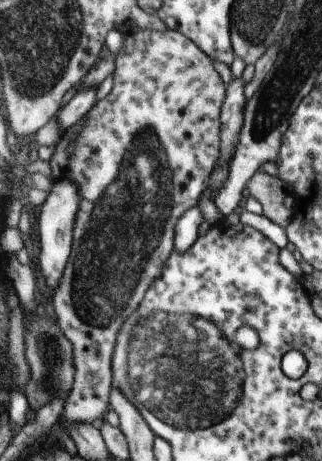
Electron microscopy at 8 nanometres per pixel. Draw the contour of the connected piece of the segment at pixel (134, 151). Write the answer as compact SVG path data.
M140 29L122 35L123 43L119 52L115 54L115 70L111 74L113 78L112 89L103 100L96 102L96 104L94 103L86 113L87 117L84 120L84 127L76 137L74 152L62 172L64 177L68 177L77 186L80 197L77 215L75 216L71 232L69 258L62 271L61 279L53 290L52 297L52 306L56 311L60 330L63 330L68 342L71 342L71 347L74 351L75 381L67 394L63 412L60 416L61 422L57 423L60 430L65 434L67 434L65 430L78 421L92 425L98 422L98 420L103 419L107 406L110 403L110 390L113 385L112 358L116 338L118 338L128 318L132 317L137 311L149 287L152 286L156 278L161 276L161 271L165 267L167 258L171 256L174 250L174 230L176 224L188 209L196 207L196 202L198 202L202 190L208 184L208 178L210 178L210 172L212 172L212 168L216 164L216 158L219 158L218 126L221 126L221 122L218 122L218 110L222 110L222 98L225 96L224 86L220 82L220 76L212 68L212 62L204 56L203 51L191 39L170 29L161 31Z

